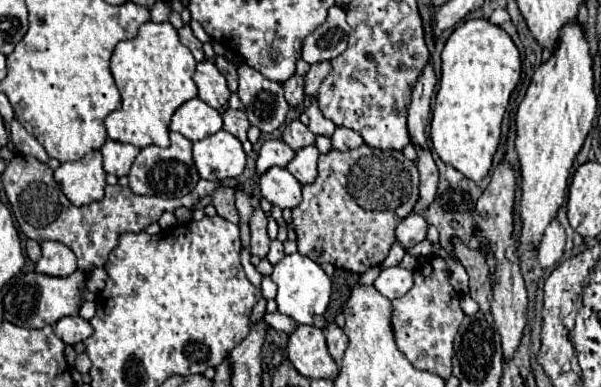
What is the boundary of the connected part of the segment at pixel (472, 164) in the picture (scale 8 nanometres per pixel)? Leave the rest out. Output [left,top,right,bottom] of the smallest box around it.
[430,19,520,181]

